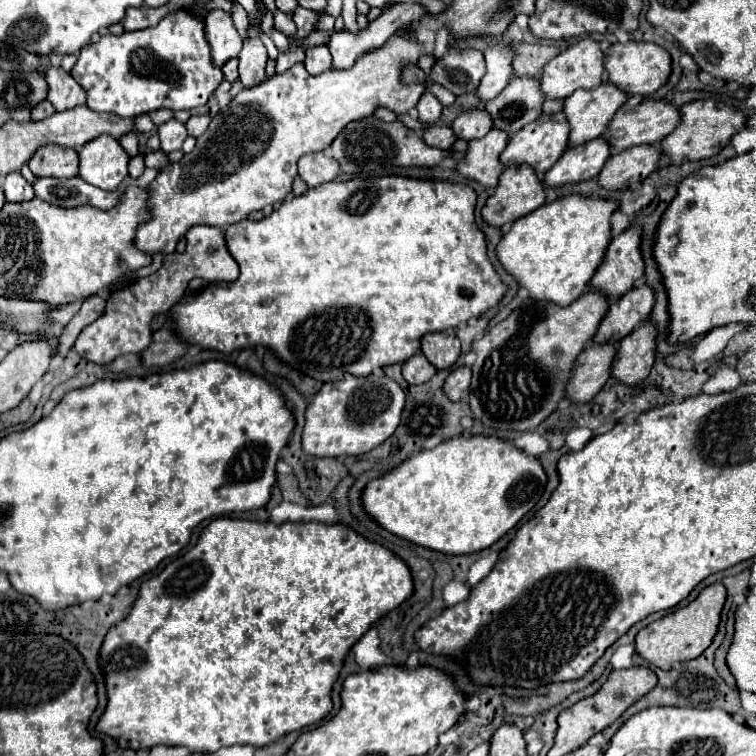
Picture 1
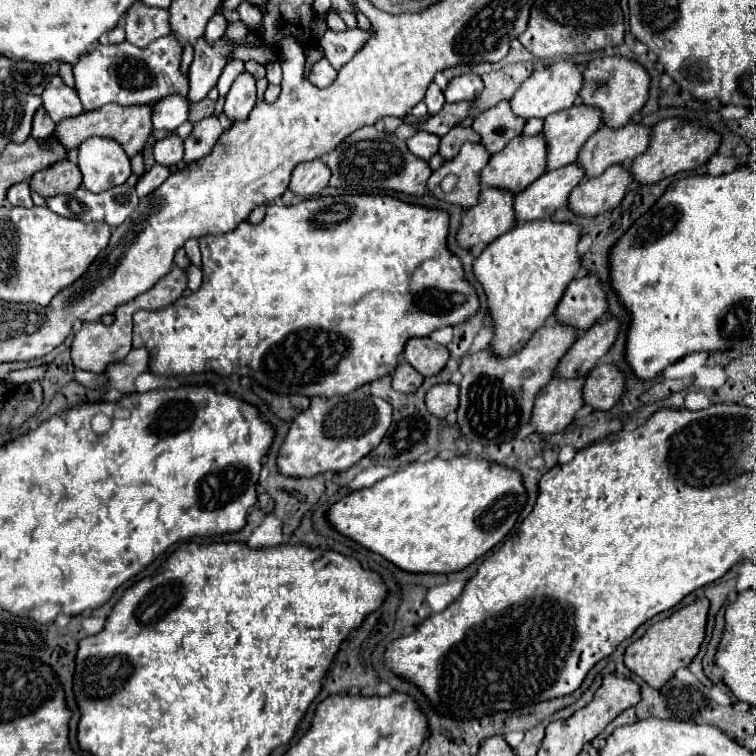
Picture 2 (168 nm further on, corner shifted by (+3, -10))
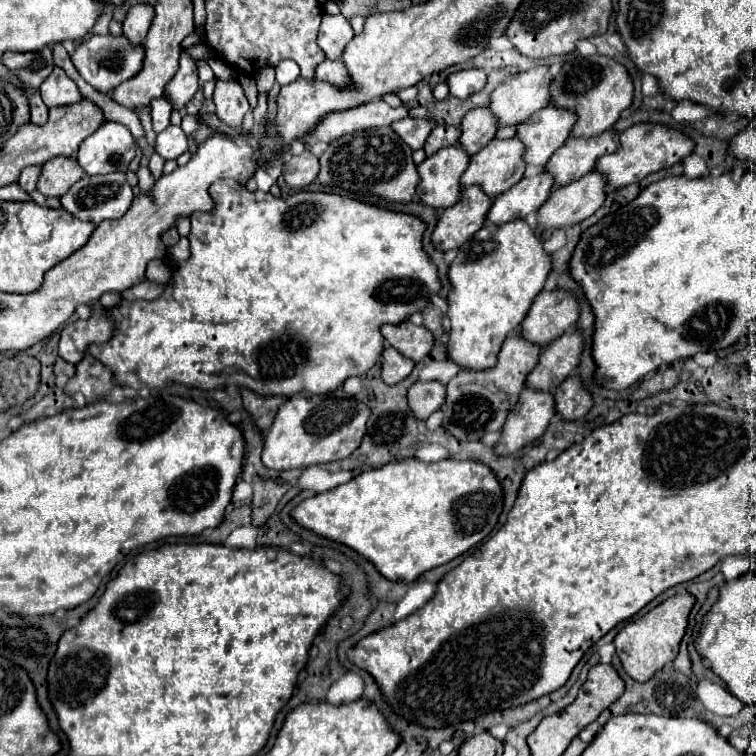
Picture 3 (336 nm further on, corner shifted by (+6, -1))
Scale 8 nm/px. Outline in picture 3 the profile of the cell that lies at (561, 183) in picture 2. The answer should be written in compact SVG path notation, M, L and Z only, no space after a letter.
M540 172L532 178L522 178L512 190L494 198L492 210L488 212L488 222L504 224L508 220L526 218L530 212L536 212L554 188L554 178L548 172Z

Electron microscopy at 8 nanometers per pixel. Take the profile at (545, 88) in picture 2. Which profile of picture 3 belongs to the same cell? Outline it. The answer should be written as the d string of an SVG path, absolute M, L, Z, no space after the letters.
M536 66L502 82L490 98L490 110L500 120L500 126L520 124L534 112L546 108L550 104L552 80L550 66Z

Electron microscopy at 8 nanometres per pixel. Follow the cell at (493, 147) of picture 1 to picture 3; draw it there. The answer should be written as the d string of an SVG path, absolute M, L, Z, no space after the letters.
M448 146L428 156L418 164L420 184L416 188L418 198L434 208L450 208L460 200L462 184L460 176L468 168L470 154L460 146Z

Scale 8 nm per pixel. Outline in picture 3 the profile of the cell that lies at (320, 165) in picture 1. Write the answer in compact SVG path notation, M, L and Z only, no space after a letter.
M304 150L298 156L290 156L284 164L284 180L290 188L306 188L318 178L320 164L314 154Z

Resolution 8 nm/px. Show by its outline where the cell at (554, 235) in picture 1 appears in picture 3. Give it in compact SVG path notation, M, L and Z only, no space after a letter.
M512 220L506 224L486 224L478 230L466 244L460 246L456 260L450 264L450 282L454 290L448 296L448 356L458 362L462 368L484 370L492 368L498 360L496 354L502 348L502 342L508 334L520 328L522 320L526 318L534 298L542 292L546 278L552 270L552 256L544 250L544 240L536 234L534 228L526 224L526 220Z

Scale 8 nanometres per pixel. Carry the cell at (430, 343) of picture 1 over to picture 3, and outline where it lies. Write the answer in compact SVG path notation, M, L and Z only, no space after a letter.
M402 322L396 326L388 324L388 326L384 326L382 334L384 334L384 340L392 348L396 348L400 354L412 358L414 362L424 360L434 346L432 332L428 328L416 326L412 322Z

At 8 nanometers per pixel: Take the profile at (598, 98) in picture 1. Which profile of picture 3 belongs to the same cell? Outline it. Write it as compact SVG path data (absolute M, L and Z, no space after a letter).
M546 106L540 114L532 114L528 122L518 126L518 136L526 144L524 162L544 168L550 156L570 138L576 124L572 110Z

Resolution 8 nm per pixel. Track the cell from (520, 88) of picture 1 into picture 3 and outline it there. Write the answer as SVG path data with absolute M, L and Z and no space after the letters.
M474 108L464 116L460 128L460 144L466 148L468 154L476 154L496 138L500 122L488 108Z

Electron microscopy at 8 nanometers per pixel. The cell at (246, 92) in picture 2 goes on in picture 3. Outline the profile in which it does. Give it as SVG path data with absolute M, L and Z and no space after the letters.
M234 78L216 82L214 104L216 104L216 116L232 128L240 128L244 114L250 110L244 90L240 82Z

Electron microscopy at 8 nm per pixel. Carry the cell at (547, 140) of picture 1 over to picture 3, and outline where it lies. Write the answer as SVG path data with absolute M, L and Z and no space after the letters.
M518 136L508 140L494 138L494 142L470 158L468 170L462 174L462 186L478 184L492 198L510 190L524 176L524 150L524 142Z

